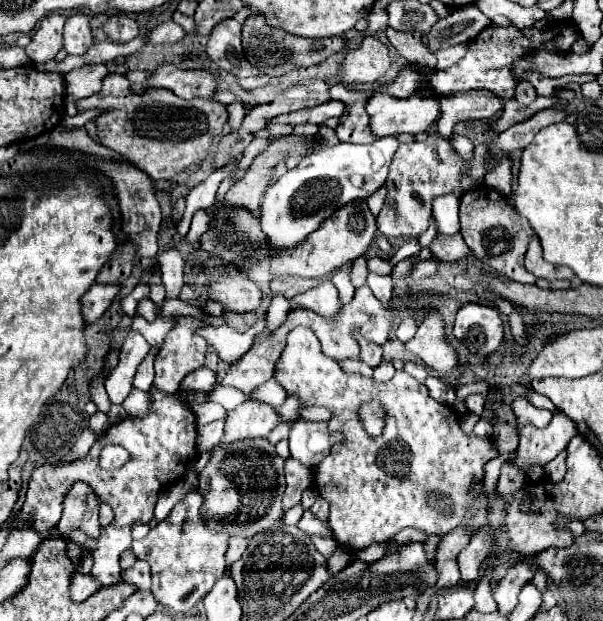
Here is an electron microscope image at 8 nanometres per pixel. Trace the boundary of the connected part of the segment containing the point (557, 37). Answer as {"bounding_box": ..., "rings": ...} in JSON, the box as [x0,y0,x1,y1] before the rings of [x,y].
{"bounding_box":[377,25,579,99],"rings":[[[489,25],[487,29],[483,29],[479,33],[479,37],[475,37],[473,41],[469,41],[469,51],[465,53],[465,57],[445,69],[445,71],[433,71],[431,75],[419,75],[415,71],[411,71],[409,67],[401,69],[389,83],[383,83],[377,87],[377,91],[381,93],[391,93],[395,97],[411,97],[411,93],[417,93],[419,89],[431,89],[435,95],[453,95],[457,91],[471,91],[471,89],[489,89],[495,95],[509,99],[513,97],[517,86],[517,80],[509,73],[511,65],[525,57],[525,55],[533,55],[537,51],[569,51],[571,45],[575,43],[575,39],[579,37],[579,31],[575,29],[575,25],[557,25],[557,27],[549,27],[549,29],[529,29],[529,31],[519,31],[517,27],[509,25],[509,27],[497,27],[497,25]]]}

